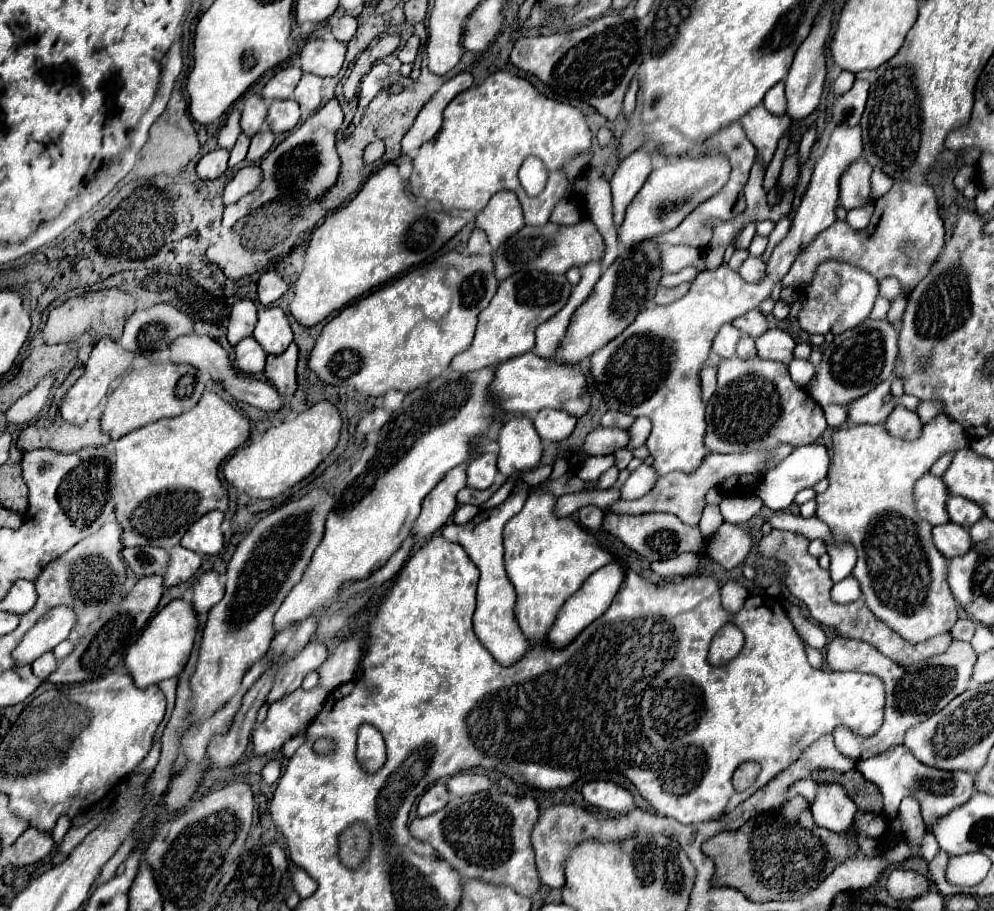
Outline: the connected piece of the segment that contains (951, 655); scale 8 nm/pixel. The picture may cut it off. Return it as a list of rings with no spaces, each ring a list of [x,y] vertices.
[[[843,636],[833,638],[827,644],[827,658],[825,658],[829,670],[833,670],[833,672],[859,670],[859,672],[875,674],[883,680],[885,694],[887,694],[885,722],[879,728],[879,732],[875,736],[863,740],[863,738],[853,736],[847,728],[839,726],[833,730],[835,748],[847,758],[865,760],[865,758],[871,758],[875,754],[885,752],[891,746],[903,744],[903,736],[909,728],[927,720],[929,716],[933,716],[935,712],[945,708],[955,696],[959,696],[963,690],[967,690],[975,658],[977,658],[977,654],[973,652],[969,642],[953,642],[945,654],[935,656],[935,658],[927,658],[919,664],[913,664],[911,668],[903,668],[897,662],[893,662],[891,658],[883,656],[875,646],[871,646],[867,642],[851,640],[851,638],[843,638]]]

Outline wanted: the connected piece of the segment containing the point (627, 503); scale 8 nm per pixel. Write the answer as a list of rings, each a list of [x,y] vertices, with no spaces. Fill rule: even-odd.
[[[779,446],[779,450],[775,450],[775,454],[755,454],[755,452],[743,452],[743,454],[709,454],[701,468],[697,468],[691,474],[685,472],[669,472],[667,476],[661,476],[657,480],[657,484],[653,486],[653,490],[649,494],[645,494],[643,498],[637,500],[617,500],[615,504],[609,506],[611,512],[627,512],[627,514],[647,514],[647,512],[667,512],[677,516],[681,522],[689,524],[689,526],[697,526],[701,520],[701,512],[705,506],[705,494],[721,484],[727,476],[731,474],[759,474],[763,468],[773,468],[777,466],[789,452],[793,450],[793,446]]]

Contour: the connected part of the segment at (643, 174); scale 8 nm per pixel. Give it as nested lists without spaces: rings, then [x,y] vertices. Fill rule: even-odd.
[[[641,148],[633,152],[631,156],[623,159],[618,169],[610,180],[613,222],[619,226],[623,222],[623,210],[631,204],[631,198],[641,190],[643,182],[651,174],[651,152],[647,148]]]

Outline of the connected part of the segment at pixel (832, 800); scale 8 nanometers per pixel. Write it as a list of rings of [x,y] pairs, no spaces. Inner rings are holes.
[[[817,784],[815,800],[811,802],[811,814],[821,828],[833,832],[847,832],[853,824],[857,806],[843,794],[843,786],[835,784]]]

